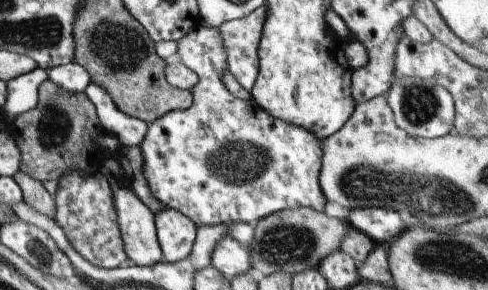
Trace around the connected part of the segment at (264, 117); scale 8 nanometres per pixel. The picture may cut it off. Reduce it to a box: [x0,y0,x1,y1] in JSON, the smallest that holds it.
[138,25,328,226]

